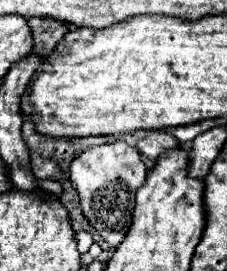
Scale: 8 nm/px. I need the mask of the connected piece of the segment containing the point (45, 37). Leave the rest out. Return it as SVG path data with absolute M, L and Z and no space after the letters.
M30 18L28 24L34 34L34 50L36 50L36 54L44 54L44 58L70 30L70 26L66 22L60 22L54 18Z

